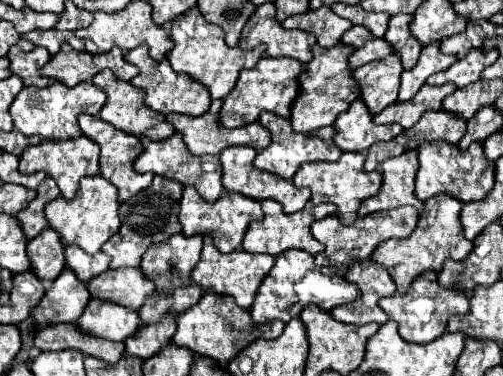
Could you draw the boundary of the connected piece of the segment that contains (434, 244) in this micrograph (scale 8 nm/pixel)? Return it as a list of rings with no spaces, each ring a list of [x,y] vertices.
[[[449,195],[431,197],[424,203],[424,210],[419,215],[419,223],[407,239],[399,239],[399,241],[387,239],[379,245],[379,249],[375,249],[371,261],[381,263],[389,271],[389,275],[397,283],[397,293],[405,293],[415,281],[415,277],[419,277],[425,271],[439,273],[443,269],[445,259],[463,261],[471,253],[473,243],[465,239],[463,227],[459,223],[461,207],[463,205]]]

